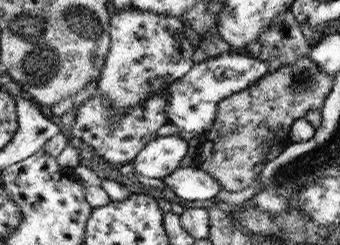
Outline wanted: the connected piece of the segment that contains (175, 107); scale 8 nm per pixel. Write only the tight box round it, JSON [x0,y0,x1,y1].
[167,52,270,134]

